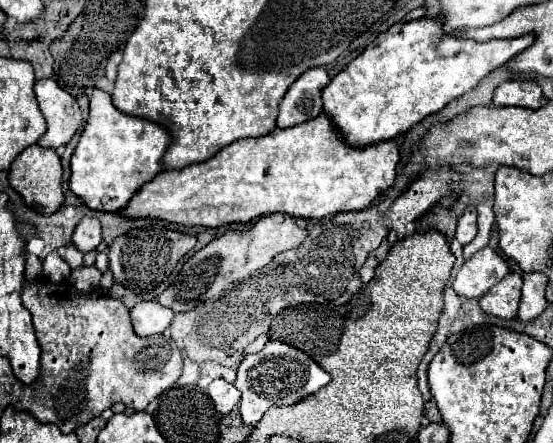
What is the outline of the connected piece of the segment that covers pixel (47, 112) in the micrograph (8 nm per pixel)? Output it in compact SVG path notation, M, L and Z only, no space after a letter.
M43 78L35 84L35 96L39 108L47 120L47 132L37 142L45 148L63 148L75 132L85 126L77 100L65 92L55 80Z

